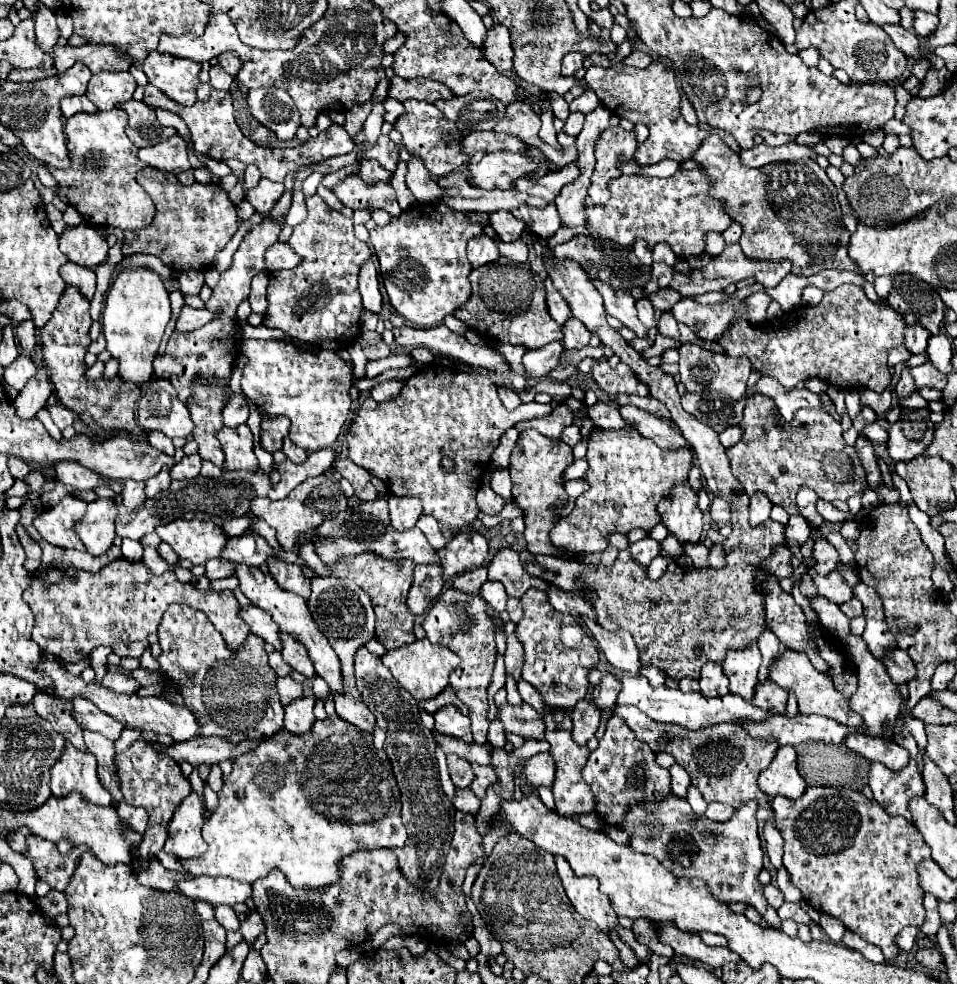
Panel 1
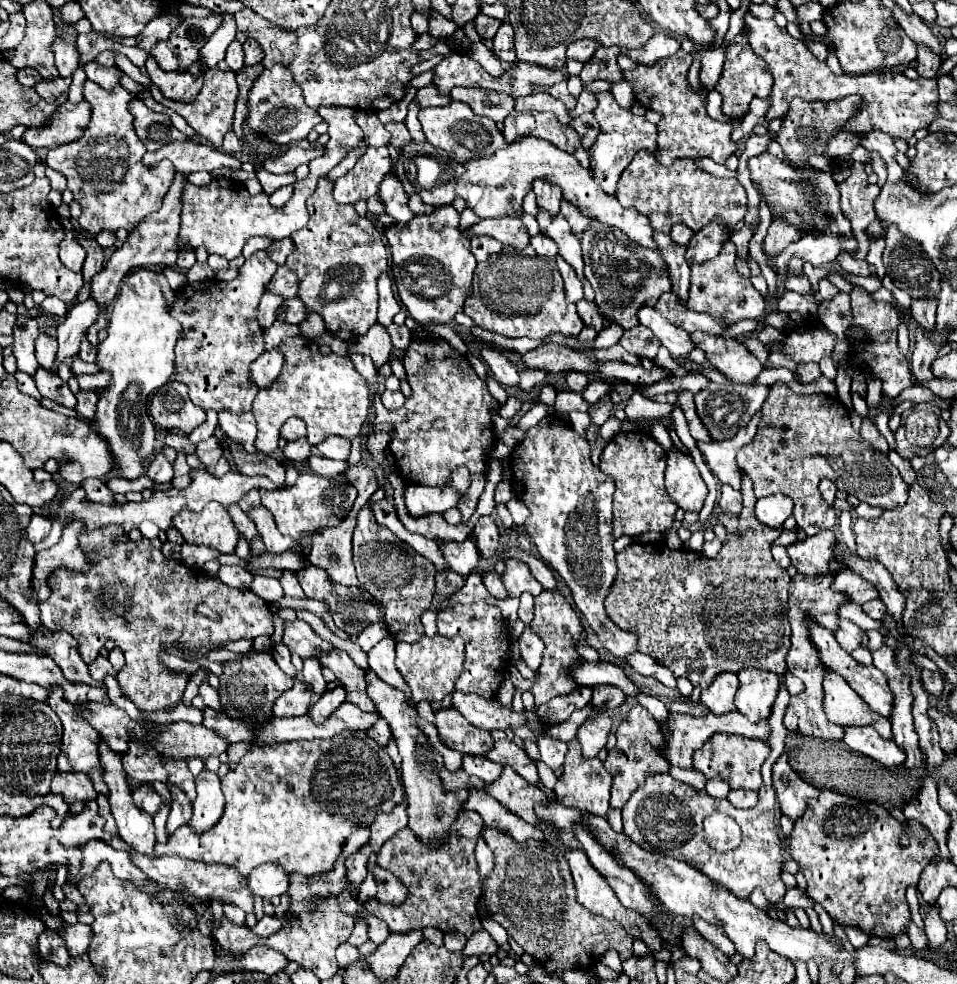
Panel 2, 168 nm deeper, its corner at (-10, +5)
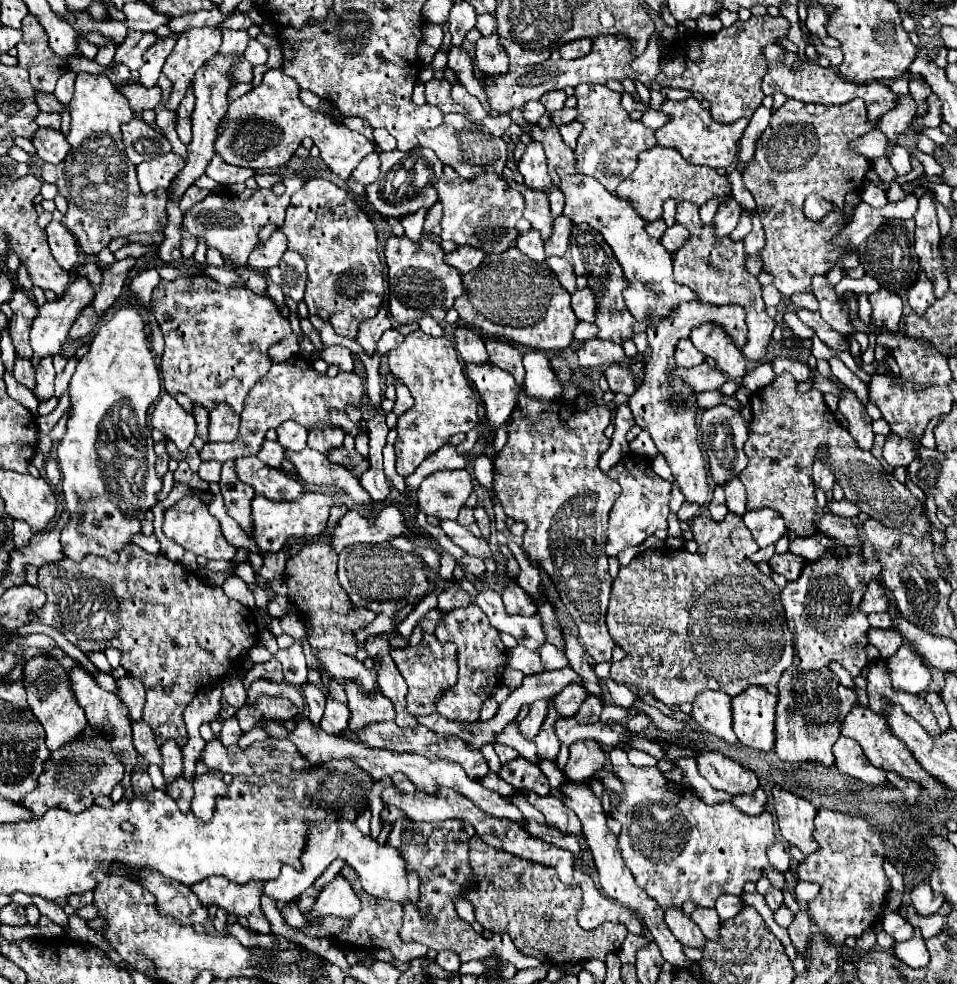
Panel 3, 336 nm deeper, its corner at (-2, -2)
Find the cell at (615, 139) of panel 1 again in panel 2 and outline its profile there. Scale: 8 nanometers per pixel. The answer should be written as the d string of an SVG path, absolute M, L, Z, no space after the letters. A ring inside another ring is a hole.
M599 92L597 100L599 100L599 106L595 108L593 114L595 114L601 130L599 130L599 136L597 136L595 144L589 148L591 172L601 182L601 188L607 194L615 194L619 176L625 170L625 166L633 160L633 156L639 150L649 150L649 152L657 150L657 142L655 142L657 126L647 122L643 116L635 116L635 114L631 114L631 110L625 110L625 108L617 106L611 92Z

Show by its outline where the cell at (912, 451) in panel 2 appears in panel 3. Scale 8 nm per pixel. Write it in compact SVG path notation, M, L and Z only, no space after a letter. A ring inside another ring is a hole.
M890 432L883 447L883 457L893 467L909 467L909 463L917 457L917 451L913 449L911 441L905 441Z

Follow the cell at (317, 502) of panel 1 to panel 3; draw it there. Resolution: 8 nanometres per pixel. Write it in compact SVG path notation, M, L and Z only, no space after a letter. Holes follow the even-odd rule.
M305 493L299 501L269 501L265 495L255 495L251 503L251 517L253 517L253 529L249 531L249 537L257 543L261 551L281 551L285 541L291 537L313 537L321 535L329 521L329 509L333 505L331 495L321 493Z

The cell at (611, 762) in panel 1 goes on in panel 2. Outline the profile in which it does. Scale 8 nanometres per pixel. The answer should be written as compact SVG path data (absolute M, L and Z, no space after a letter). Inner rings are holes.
M633 706L625 720L617 726L617 744L609 752L605 760L605 770L613 774L613 786L611 786L611 808L623 808L629 796L645 782L649 774L663 774L669 772L669 760L661 754L661 748L665 748L665 738L659 730L659 724L649 716L649 712L643 706Z

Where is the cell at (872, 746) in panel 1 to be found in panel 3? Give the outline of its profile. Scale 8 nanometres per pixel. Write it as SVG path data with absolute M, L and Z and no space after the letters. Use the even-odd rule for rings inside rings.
M839 737L837 743L833 745L833 755L835 755L835 767L843 775L851 775L853 779L859 779L867 785L883 785L887 781L887 773L873 767L865 755L861 745L849 737Z

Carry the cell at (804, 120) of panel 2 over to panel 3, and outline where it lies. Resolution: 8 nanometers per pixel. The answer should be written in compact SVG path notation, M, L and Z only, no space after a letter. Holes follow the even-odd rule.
M789 99L771 111L771 123L759 135L755 155L741 175L755 197L767 237L767 245L759 253L765 263L763 269L775 275L773 285L785 297L811 291L813 275L829 273L839 259L853 253L833 245L833 239L847 225L841 211L845 195L861 193L865 173L871 169L867 157L849 149L853 139L879 125L879 121L869 121L865 113L865 101L861 99L833 107ZM809 193L819 193L835 203L835 209L821 223L809 221L803 213L803 201Z

